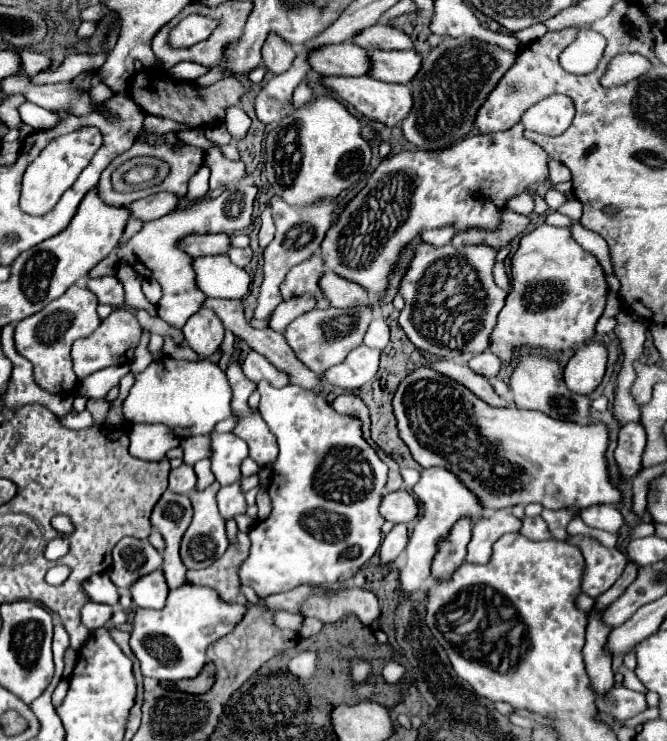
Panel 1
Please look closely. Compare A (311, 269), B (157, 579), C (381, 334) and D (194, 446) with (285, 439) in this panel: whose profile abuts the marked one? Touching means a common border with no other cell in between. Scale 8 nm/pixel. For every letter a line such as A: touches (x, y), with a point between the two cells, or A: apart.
A: apart
B: apart
C: apart
D: apart

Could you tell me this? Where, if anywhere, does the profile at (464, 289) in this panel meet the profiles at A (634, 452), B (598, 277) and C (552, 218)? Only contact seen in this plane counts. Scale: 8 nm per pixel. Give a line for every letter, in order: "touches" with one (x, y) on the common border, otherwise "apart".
A: apart
B: touches (496, 320)
C: apart

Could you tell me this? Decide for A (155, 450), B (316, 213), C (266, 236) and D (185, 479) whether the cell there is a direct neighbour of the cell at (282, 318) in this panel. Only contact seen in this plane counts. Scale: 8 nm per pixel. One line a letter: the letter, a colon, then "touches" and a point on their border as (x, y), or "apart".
A: apart
B: touches (275, 309)
C: apart
D: apart

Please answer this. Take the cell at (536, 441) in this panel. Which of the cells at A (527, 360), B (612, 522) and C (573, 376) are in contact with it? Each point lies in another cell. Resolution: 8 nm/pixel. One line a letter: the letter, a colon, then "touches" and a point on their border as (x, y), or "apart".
A: touches (548, 415)
B: touches (595, 504)
C: apart

